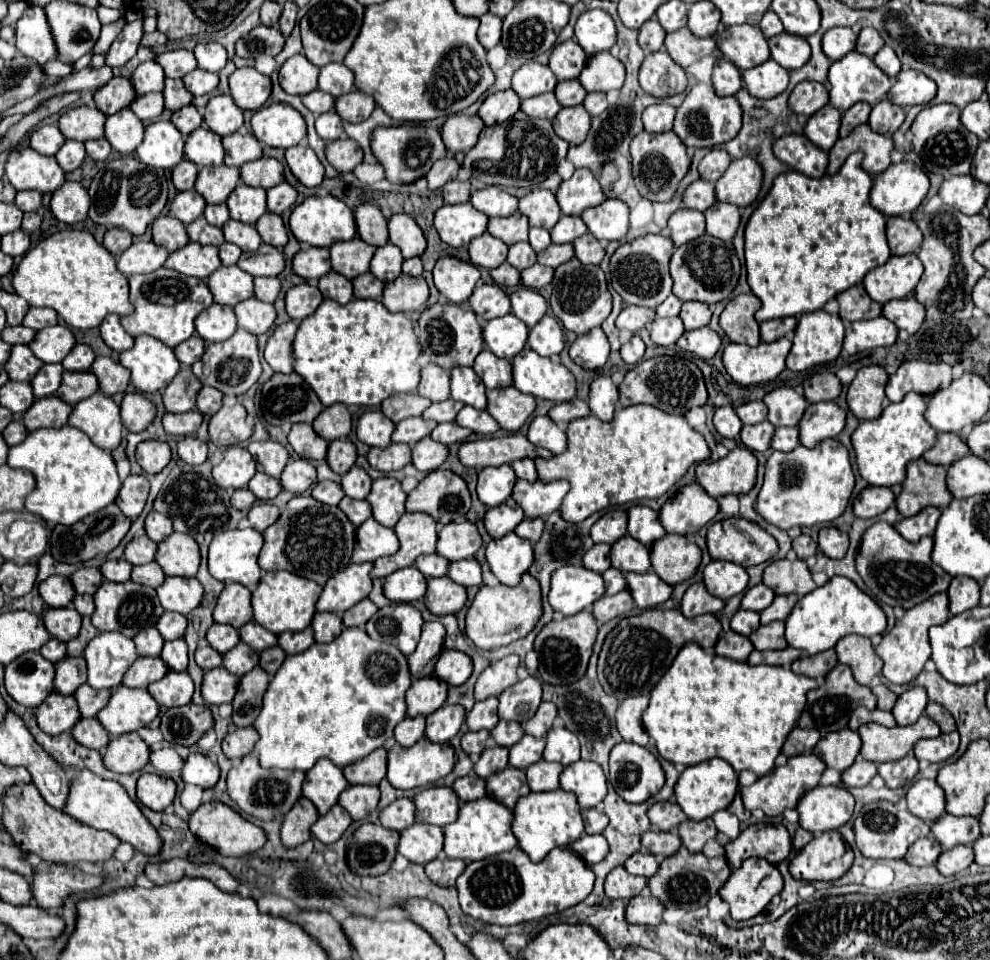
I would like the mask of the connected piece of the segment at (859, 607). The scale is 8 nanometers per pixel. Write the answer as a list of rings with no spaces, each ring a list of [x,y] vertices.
[[[832,577],[826,585],[816,587],[796,603],[792,615],[788,615],[786,619],[786,641],[794,649],[800,649],[808,655],[816,655],[826,649],[832,649],[834,643],[846,635],[854,633],[862,637],[872,637],[884,633],[884,629],[886,615],[878,607],[878,603],[870,599],[864,591],[860,591],[850,579]]]

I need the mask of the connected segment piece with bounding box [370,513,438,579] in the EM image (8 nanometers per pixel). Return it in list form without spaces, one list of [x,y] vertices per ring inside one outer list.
[[[404,513],[394,527],[400,549],[390,557],[380,557],[374,561],[374,569],[370,571],[372,579],[382,579],[398,569],[414,565],[416,557],[422,553],[434,553],[438,531],[436,521],[424,513]]]

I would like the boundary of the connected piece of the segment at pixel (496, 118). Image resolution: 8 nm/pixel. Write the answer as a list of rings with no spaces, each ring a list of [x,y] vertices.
[[[506,89],[506,91],[490,93],[480,105],[478,117],[486,125],[498,125],[508,121],[518,109],[520,109],[520,97],[512,89]]]

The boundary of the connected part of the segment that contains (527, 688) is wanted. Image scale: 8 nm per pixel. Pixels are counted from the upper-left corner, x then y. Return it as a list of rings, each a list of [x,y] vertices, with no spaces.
[[[526,677],[516,685],[508,687],[500,695],[498,715],[504,721],[518,721],[526,723],[538,709],[542,697],[542,685],[536,677]]]

